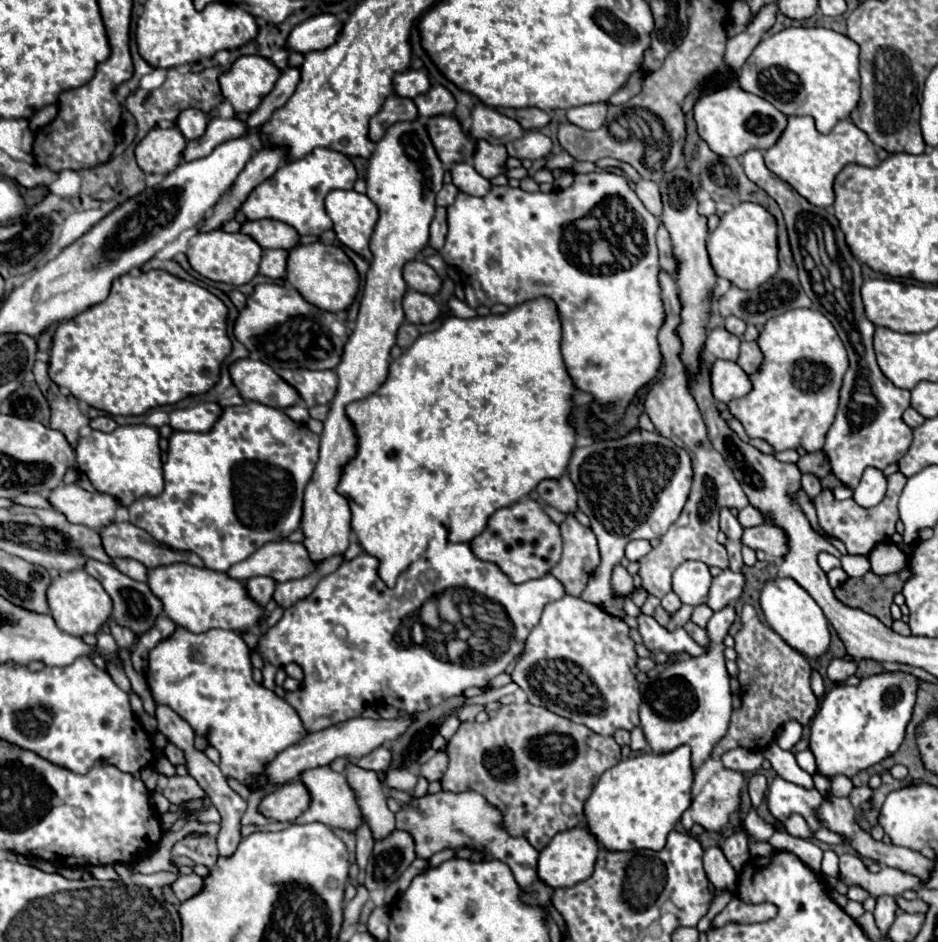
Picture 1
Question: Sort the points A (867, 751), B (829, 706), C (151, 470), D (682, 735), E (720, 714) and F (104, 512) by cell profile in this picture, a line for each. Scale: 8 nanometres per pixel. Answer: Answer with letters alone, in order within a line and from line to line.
A B
C
D E
F

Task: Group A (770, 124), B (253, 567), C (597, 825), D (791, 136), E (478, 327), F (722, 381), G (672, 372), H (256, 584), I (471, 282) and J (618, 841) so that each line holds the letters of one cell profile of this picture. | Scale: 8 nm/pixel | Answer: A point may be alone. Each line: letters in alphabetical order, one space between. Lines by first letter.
A
B
C J
D
E
F
G
H
I

